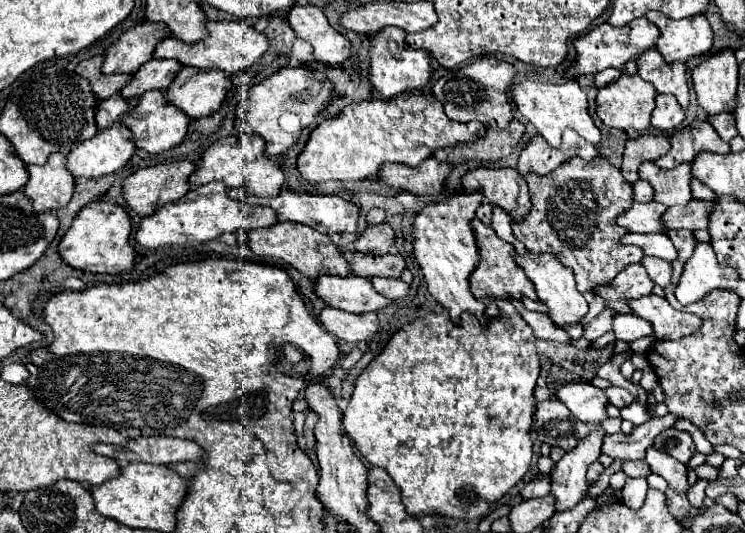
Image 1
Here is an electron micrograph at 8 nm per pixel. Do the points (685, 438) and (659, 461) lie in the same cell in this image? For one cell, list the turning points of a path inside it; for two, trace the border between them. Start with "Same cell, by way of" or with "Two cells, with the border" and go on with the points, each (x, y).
Two cells, with the border (654, 445), (657, 450), (669, 453), (671, 454), (671, 456), (673, 456), (673, 458), (676, 458), (679, 462), (686, 464)

